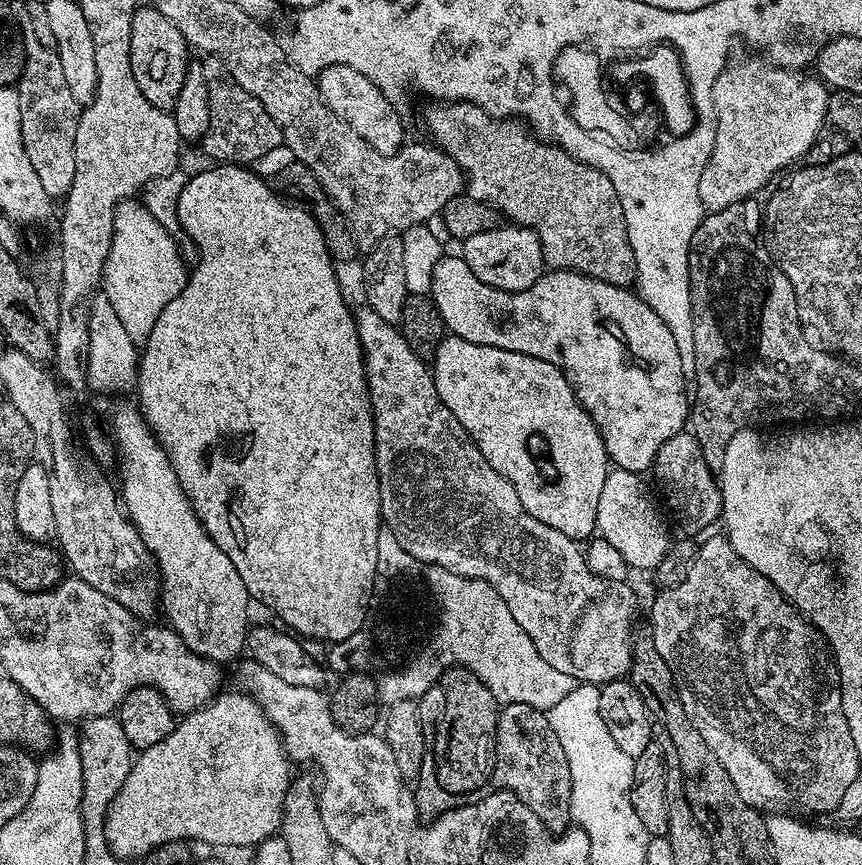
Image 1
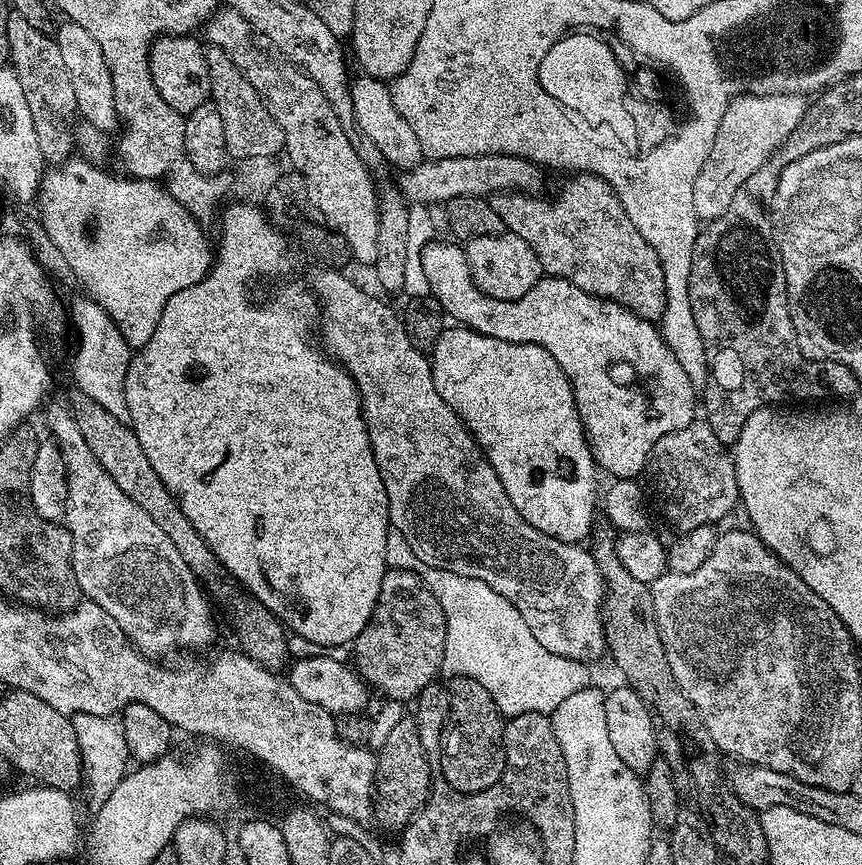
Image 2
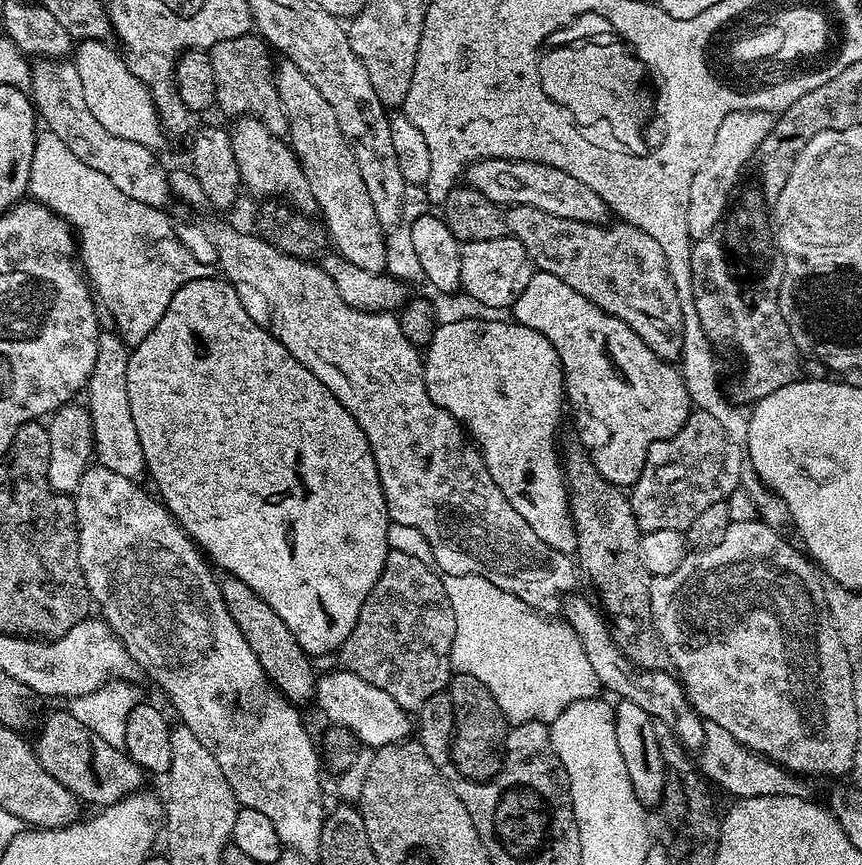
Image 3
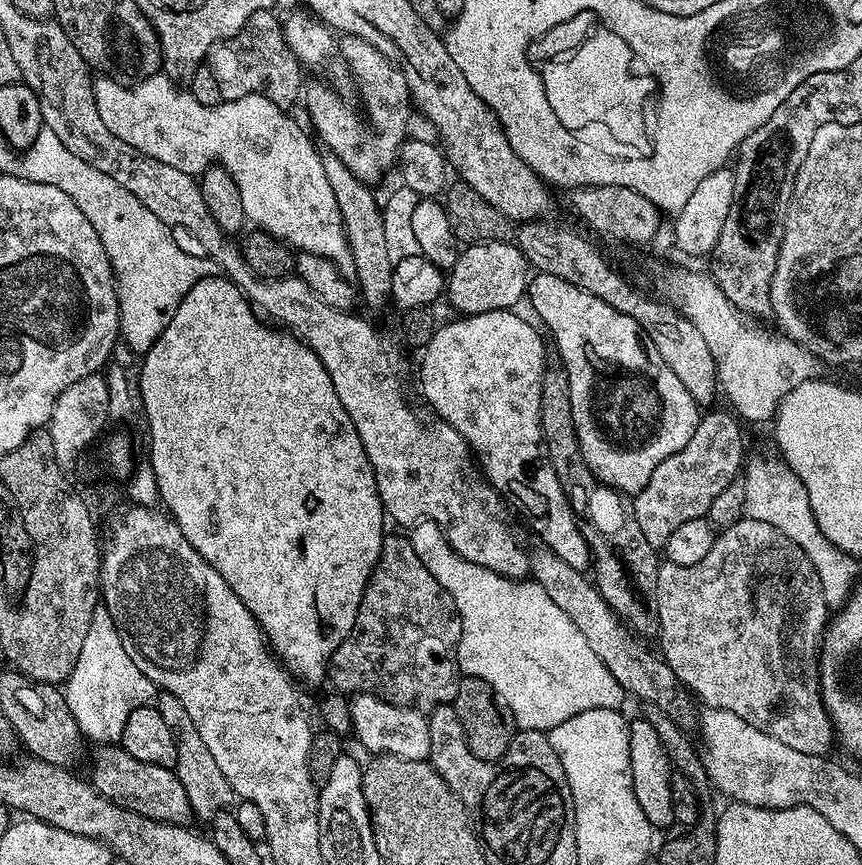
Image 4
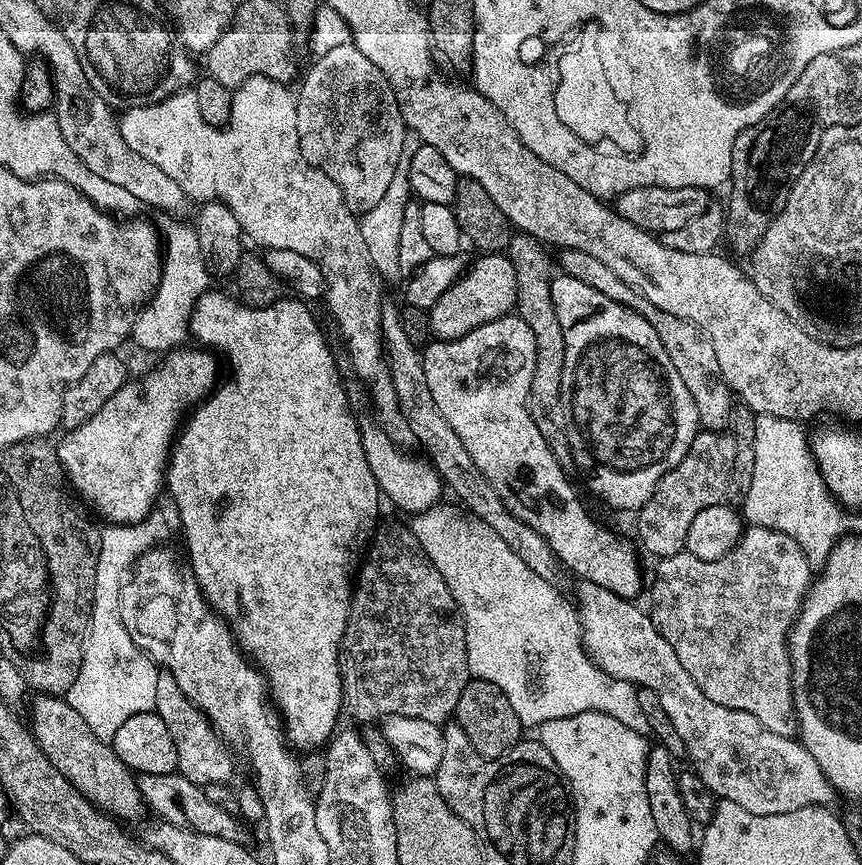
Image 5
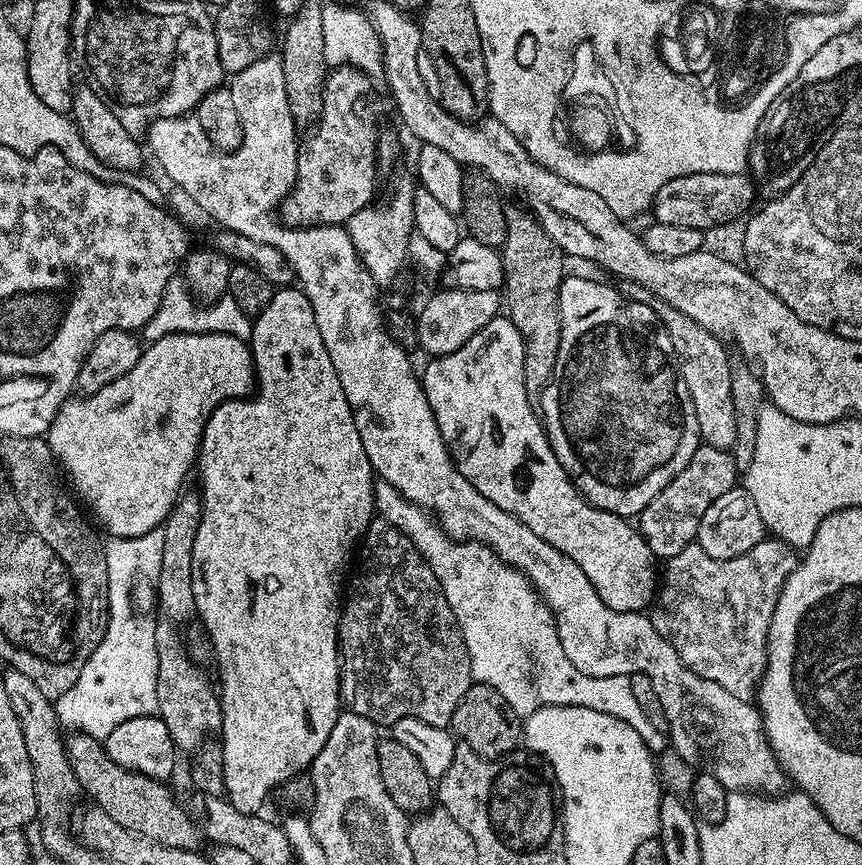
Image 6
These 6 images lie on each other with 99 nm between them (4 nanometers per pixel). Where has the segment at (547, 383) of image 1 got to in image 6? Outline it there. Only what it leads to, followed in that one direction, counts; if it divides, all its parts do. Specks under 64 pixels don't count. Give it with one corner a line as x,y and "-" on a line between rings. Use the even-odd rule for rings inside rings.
507,315
496,316
486,322
486,326
482,326
482,330
478,330
478,334
474,334
466,346
454,350
454,354
433,356
427,362
429,364
424,372
422,368
424,393
430,402
430,410
436,415
438,430
448,446
448,453
452,455
452,461
456,463
462,478
466,478
466,482
470,482
470,486
474,486
482,498
490,498
494,506
526,522
526,526
530,526
538,538
546,538
546,542
562,550
562,554
574,558
578,566
585,568
586,578
590,578
594,590
598,590
598,598
602,598
610,610
644,612
658,592
657,557
652,555
650,546
646,546
639,527
632,525
631,528
628,525
631,523
625,517
615,516
589,504
558,462
541,417
522,382
524,343
514,322

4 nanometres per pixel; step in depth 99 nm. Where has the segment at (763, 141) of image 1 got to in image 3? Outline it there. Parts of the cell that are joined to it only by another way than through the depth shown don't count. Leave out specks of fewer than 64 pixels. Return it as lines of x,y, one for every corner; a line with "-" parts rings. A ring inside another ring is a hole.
729,111
722,126
718,128
718,134
714,136
714,146
707,162
702,166
702,170
698,170
698,174
694,174
694,182
690,182
686,226
690,226
693,241
715,232
723,221
730,207
730,197
737,191
754,150
758,150
762,138
770,134
773,123
774,116
770,112

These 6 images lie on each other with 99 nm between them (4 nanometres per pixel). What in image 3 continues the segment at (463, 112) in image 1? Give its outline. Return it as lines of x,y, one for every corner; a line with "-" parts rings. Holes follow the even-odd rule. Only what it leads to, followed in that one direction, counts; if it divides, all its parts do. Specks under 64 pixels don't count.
521,204
511,205
504,217
508,235
526,246
526,254
539,271
562,278
562,282
578,290
582,298
590,298
594,306
626,322
626,326
630,326
630,330
634,330
634,334
638,334
642,342
646,342
646,346
658,354
658,358
669,362
679,361
682,354
682,302
678,302
678,290
674,290
674,278
670,278
666,254
662,254
662,246
658,246
658,242
654,242
646,230
638,230
627,222
605,226
570,218
554,218
554,214
545,214
542,210

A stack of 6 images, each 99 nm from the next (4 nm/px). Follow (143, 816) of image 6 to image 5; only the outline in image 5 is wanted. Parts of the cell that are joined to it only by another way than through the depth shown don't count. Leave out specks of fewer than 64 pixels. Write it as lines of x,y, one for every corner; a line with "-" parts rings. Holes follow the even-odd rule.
40,694
35,698
37,700
32,704
32,720
30,719
32,736
36,739
36,744
42,750
42,754
46,754
46,758
50,758
50,762
58,770
58,774
62,774
62,778
70,781
74,790
82,793
88,801
107,813
109,817
125,822
124,820
136,820
143,812
146,812
137,777
131,768
124,765
122,758
118,758
111,743
98,738
98,734
94,734
94,730
90,730
90,726
86,726
82,714
78,714
78,710
74,710
74,706
70,706
64,696

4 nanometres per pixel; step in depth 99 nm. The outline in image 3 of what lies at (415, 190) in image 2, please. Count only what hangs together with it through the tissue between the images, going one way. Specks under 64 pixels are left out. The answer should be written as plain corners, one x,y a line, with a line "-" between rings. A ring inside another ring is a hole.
510,158
475,160
466,169
466,184
478,190
478,194
486,194
490,202
501,206
521,204
542,210
545,214
554,214
554,218
570,218
587,224
609,223
610,209
599,194
590,190
590,186
578,182
578,178
566,174
566,170
558,170
554,165

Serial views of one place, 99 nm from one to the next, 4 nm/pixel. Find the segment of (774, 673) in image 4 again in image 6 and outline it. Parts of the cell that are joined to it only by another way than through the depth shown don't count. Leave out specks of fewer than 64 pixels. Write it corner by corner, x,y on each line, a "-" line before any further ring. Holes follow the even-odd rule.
765,538
754,546
754,550
746,550
746,554
738,558
725,560
710,558
710,554
695,542
687,544
678,554
667,557
665,568
663,565
658,595
650,612
651,622
694,674
718,682
718,686
734,694
734,698
751,701
757,695
760,678
768,664
768,631
778,594
797,563
794,549
775,538

